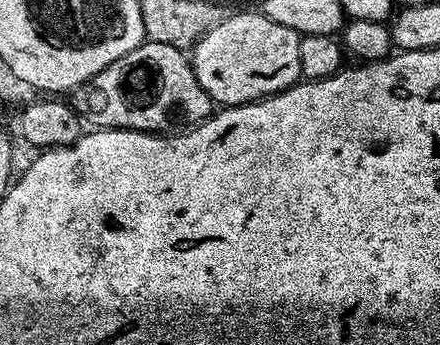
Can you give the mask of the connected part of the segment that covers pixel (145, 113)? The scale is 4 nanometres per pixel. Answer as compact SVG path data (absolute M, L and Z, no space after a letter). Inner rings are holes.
M149 40L143 41L140 47L136 47L136 51L128 51L128 55L116 59L116 63L108 63L100 75L86 82L80 96L80 109L85 120L100 129L135 129L141 133L170 135L200 124L212 112L212 102L196 79L191 58L183 50L168 43Z

